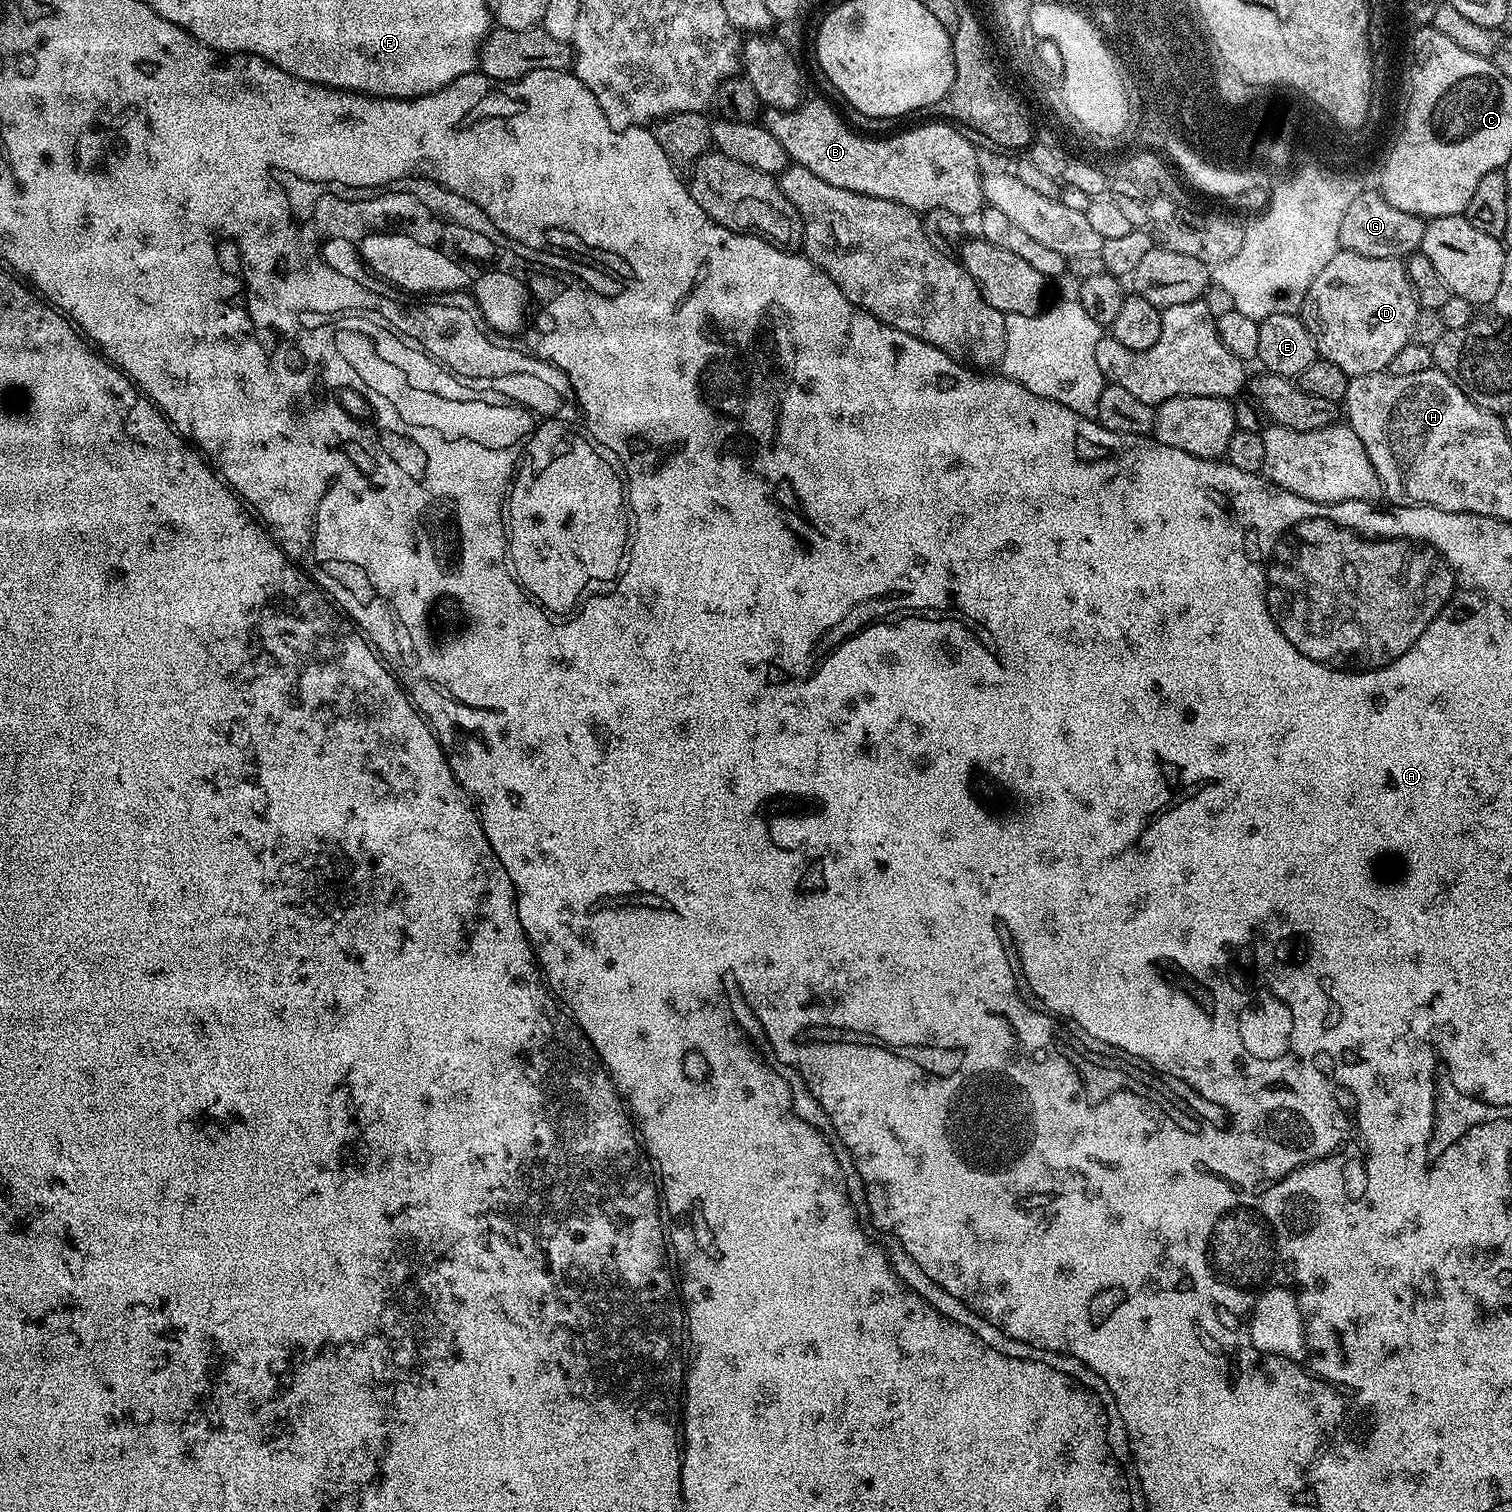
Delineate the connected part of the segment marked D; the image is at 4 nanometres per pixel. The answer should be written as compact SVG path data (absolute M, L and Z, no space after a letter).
M1341 250L1330 258L1330 262L1326 262L1322 274L1310 282L1310 290L1306 290L1298 315L1314 338L1317 353L1323 359L1334 362L1338 370L1351 378L1387 369L1390 358L1394 358L1394 354L1410 342L1417 309L1416 293L1412 291L1412 283L1399 259L1366 258L1362 254Z

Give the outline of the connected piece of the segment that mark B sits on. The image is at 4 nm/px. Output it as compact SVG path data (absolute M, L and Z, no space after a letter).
M812 98L805 99L800 107L791 112L765 107L762 123L770 130L770 134L774 134L774 138L778 138L778 142L782 142L792 164L800 164L810 170L810 174L818 174L818 178L822 178L822 182L830 182L830 186L842 186L842 190L870 198L886 198L917 214L935 208L945 208L950 210L950 214L958 214L962 218L975 217L979 213L984 204L984 191L980 185L982 171L976 166L975 146L967 140L969 137L959 127L948 122L924 124L913 132L901 131L899 134L877 138L872 134L861 134L849 125L833 105L832 108L826 101Z

